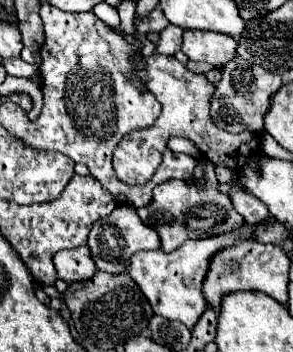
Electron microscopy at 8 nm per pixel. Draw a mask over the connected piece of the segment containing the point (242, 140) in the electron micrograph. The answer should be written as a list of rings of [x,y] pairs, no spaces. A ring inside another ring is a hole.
[[[153,54],[153,56],[149,56],[149,58],[141,56],[141,58],[145,60],[145,68],[143,68],[137,76],[141,76],[141,78],[145,80],[145,86],[149,88],[149,92],[153,92],[153,96],[161,102],[163,114],[155,120],[153,126],[149,126],[149,128],[145,128],[145,130],[129,132],[129,136],[125,136],[125,138],[121,140],[121,144],[117,144],[115,156],[113,156],[113,168],[115,168],[119,180],[123,180],[125,184],[133,184],[133,186],[145,184],[145,182],[155,174],[155,170],[159,168],[161,156],[163,156],[163,152],[165,152],[165,148],[167,148],[167,140],[169,140],[171,136],[185,136],[185,138],[189,138],[189,140],[199,148],[199,152],[201,152],[203,156],[207,156],[209,162],[213,162],[215,166],[227,166],[227,168],[231,168],[233,172],[239,172],[243,166],[251,164],[253,160],[257,160],[259,154],[263,154],[263,150],[261,150],[261,136],[259,136],[257,132],[229,134],[229,132],[225,132],[225,130],[219,130],[219,128],[211,122],[209,102],[211,102],[211,98],[213,98],[215,86],[213,86],[203,74],[189,72],[175,56],[169,56],[169,60],[157,60],[155,56],[157,56],[157,54]]]

